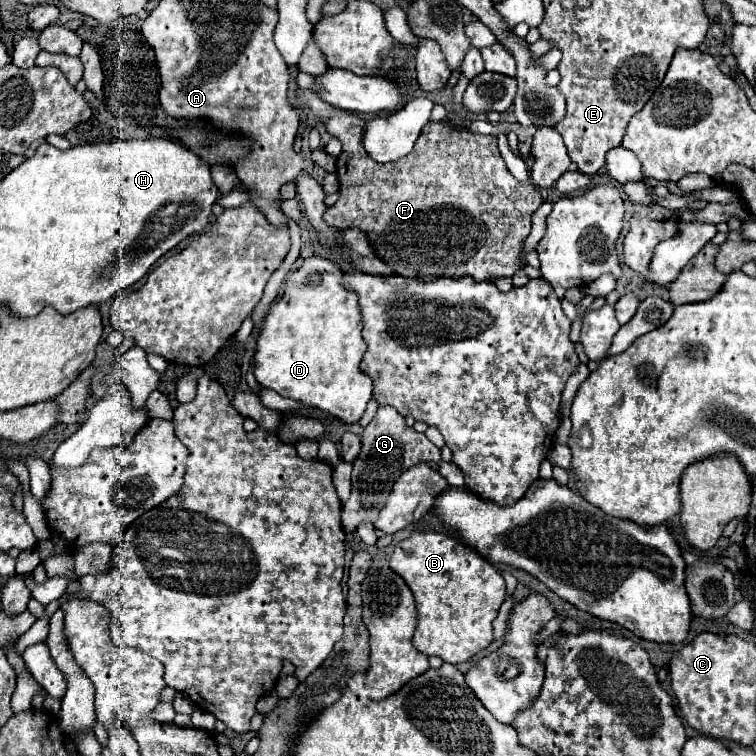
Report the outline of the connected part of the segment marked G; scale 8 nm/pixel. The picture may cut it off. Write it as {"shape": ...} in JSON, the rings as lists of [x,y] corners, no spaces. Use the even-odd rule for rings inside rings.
{"shape":[[[380,407],[376,417],[362,433],[362,451],[354,461],[352,471],[352,495],[342,509],[342,527],[346,533],[354,533],[362,521],[376,521],[380,507],[388,501],[396,479],[416,463],[440,461],[440,449],[428,441],[424,433],[414,431],[404,423],[404,417],[394,407]]]}

